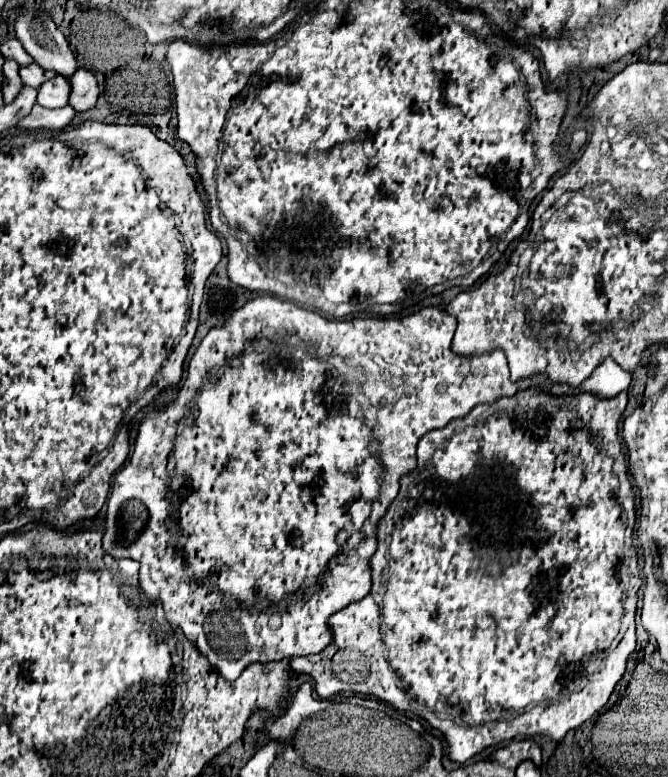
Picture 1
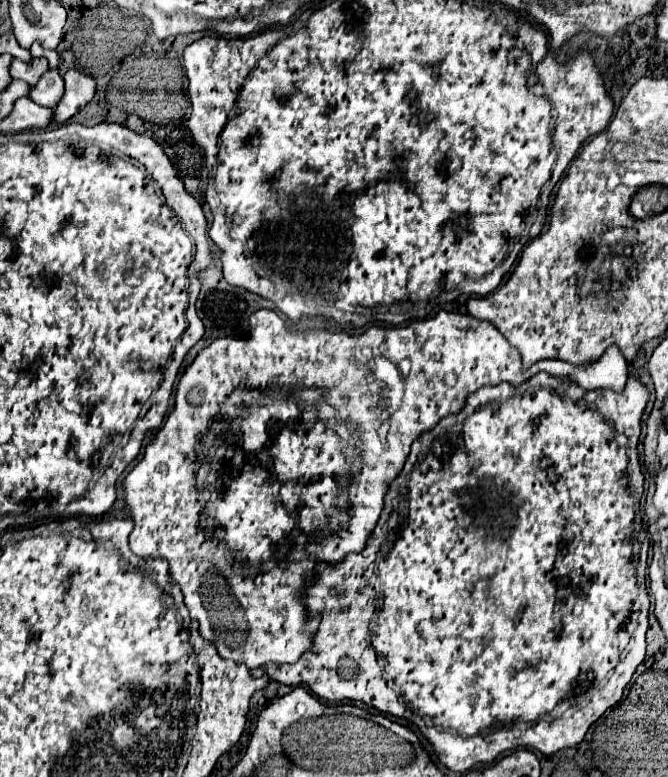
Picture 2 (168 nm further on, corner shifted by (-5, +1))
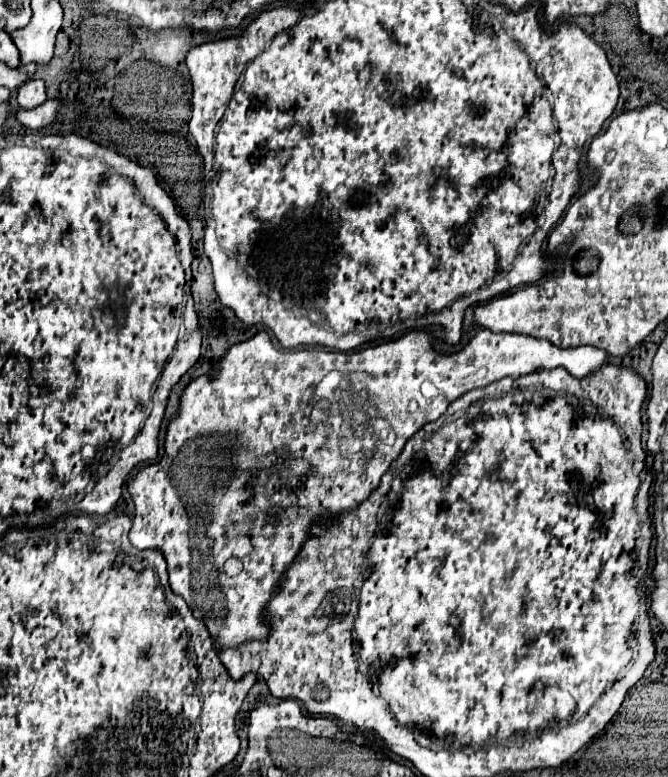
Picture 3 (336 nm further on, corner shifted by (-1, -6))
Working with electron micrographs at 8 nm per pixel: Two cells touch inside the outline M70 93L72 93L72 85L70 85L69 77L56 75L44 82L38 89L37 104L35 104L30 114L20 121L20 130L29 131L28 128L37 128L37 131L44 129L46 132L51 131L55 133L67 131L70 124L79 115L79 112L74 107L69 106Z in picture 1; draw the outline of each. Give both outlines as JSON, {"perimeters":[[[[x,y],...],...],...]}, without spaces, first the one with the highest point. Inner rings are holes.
{"perimeters":[[[[56,75],[38,89],[37,104],[50,109],[62,108],[69,105],[70,93],[72,85],[69,77]]],[[[35,104],[33,109],[31,110],[30,114],[26,116],[22,121],[19,123],[20,130],[29,131],[28,128],[37,128],[37,131],[45,130],[46,132],[55,132],[61,133],[62,131],[67,131],[69,129],[70,124],[74,122],[75,118],[79,115],[79,112],[75,110],[72,106],[64,106],[62,108],[50,109],[41,104]]]]}

